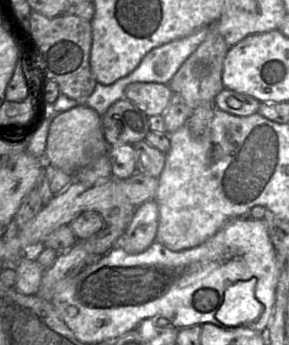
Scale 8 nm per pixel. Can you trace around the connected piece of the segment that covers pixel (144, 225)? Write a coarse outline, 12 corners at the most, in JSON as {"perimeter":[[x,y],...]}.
{"perimeter":[[136,207],[118,246],[131,254],[155,241],[159,207]]}

